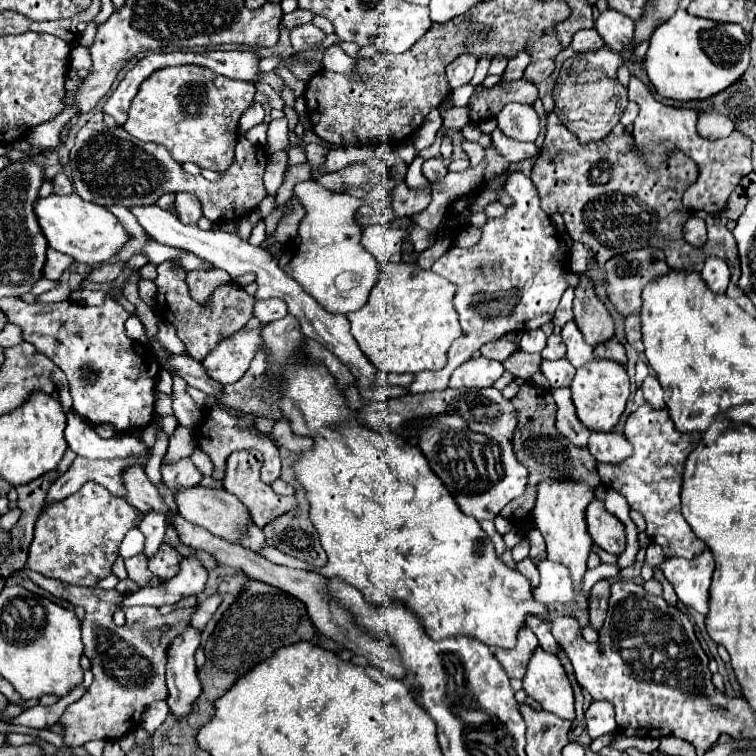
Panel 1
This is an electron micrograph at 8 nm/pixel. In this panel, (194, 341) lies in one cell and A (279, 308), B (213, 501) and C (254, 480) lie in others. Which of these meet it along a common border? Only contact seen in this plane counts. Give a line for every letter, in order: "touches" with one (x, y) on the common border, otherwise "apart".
A: touches (252, 307)
B: apart
C: apart

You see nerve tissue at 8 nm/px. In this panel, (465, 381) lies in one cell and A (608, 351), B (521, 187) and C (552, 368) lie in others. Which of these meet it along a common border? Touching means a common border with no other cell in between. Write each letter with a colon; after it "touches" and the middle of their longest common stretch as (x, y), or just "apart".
A: apart
B: touches (457, 367)
C: apart

